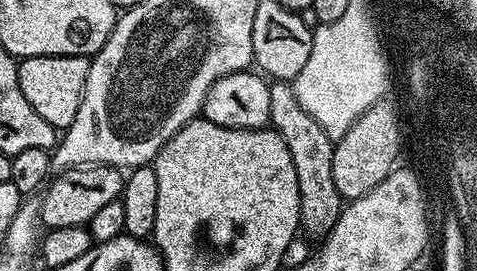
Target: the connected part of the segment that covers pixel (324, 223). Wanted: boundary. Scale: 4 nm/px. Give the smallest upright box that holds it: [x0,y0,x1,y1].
[270,81,342,237]

